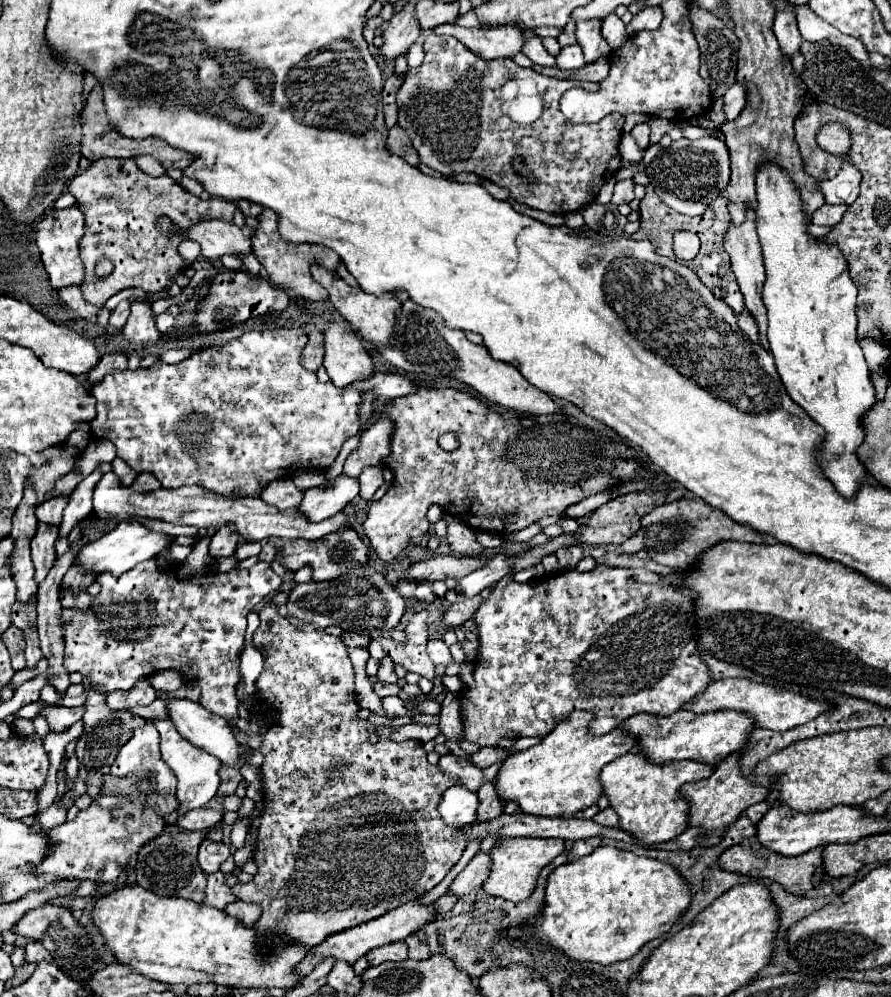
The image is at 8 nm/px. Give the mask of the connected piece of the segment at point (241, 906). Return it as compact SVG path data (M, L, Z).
M243 900L231 902L231 904L225 908L225 912L227 912L229 916L233 916L233 918L241 918L241 922L245 922L245 926L253 926L255 920L257 920L259 914L261 914L259 906L249 904L249 902L243 902Z

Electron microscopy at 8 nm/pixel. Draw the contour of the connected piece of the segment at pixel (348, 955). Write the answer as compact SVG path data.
M413 900L413 902L407 902L407 904L399 906L397 910L391 910L389 914L383 914L381 918L377 918L373 922L365 922L365 924L355 926L353 930L345 930L341 934L331 934L329 938L325 938L325 942L321 942L321 944L317 944L315 948L309 950L309 954L301 960L301 964L295 966L295 974L299 978L305 978L307 974L313 972L313 968L317 964L321 964L327 958L345 960L345 962L355 964L365 952L369 952L369 950L373 950L377 946L383 946L383 944L389 944L389 942L397 942L397 940L405 940L409 934L413 934L421 926L425 926L433 918L433 914L435 914L433 906L421 906L417 900Z

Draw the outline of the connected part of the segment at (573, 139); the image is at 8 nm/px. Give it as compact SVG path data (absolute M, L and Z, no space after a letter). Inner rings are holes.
M429 34L423 44L425 50L425 60L419 68L411 68L403 84L397 92L397 106L399 106L399 118L397 124L407 132L411 138L415 150L419 152L419 158L423 164L429 168L453 176L461 172L473 172L477 176L483 176L499 186L505 186L511 190L511 196L527 204L531 208L543 210L543 212L553 212L553 214L567 214L581 210L589 202L595 200L599 188L615 174L615 170L621 166L619 158L619 138L621 138L621 128L623 128L622 116L613 112L597 122L597 124L571 124L565 120L563 112L559 110L559 98L563 92L569 88L585 88L589 92L599 90L597 82L577 82L577 80L555 80L549 76L541 76L531 68L521 68L517 66L511 58L497 58L497 60L483 60L469 52L457 38L451 36L437 36ZM509 78L533 78L537 84L537 90L543 98L543 116L541 122L535 120L533 126L517 124L513 122L503 110L501 110L501 86ZM513 156L525 158L525 164L529 170L535 174L535 182L525 180L523 176L517 176L511 168Z

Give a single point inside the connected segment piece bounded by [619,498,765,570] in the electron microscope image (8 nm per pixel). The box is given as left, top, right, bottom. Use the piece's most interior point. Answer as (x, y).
(676, 533)

